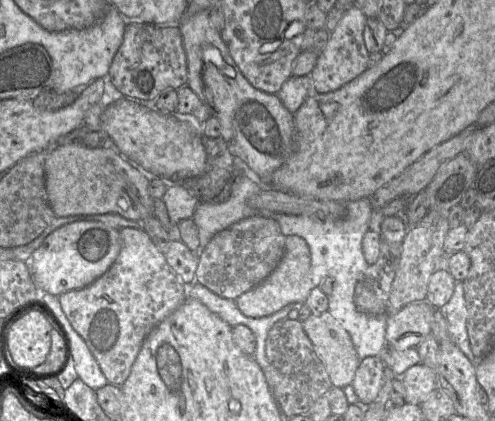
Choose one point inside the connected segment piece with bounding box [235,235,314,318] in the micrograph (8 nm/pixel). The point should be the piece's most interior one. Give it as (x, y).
(290, 282)

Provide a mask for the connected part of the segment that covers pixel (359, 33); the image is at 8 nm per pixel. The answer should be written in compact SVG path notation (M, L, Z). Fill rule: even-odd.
M354 5L346 9L343 17L330 33L325 48L318 54L317 62L310 73L313 93L333 92L368 69L370 53L365 46L363 37L367 18Z

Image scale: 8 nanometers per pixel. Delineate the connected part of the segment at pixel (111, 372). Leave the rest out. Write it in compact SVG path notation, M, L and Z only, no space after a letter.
M121 228L120 251L111 267L90 285L59 295L59 303L73 329L85 341L109 384L122 386L130 375L141 346L148 334L177 310L188 298L188 285L174 273L164 254L142 228Z

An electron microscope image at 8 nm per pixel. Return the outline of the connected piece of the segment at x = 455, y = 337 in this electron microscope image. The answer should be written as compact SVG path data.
M456 282L454 293L449 302L437 310L441 310L447 320L451 340L471 362L477 363L479 358L477 358L471 350L467 333L468 311L464 296L463 282Z

